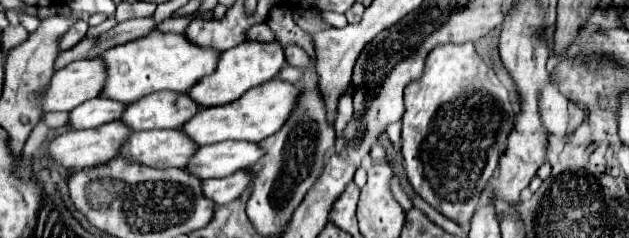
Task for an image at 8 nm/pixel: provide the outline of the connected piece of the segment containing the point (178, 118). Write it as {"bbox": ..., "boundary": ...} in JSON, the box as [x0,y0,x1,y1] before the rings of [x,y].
{"bbox":[120,92,202,130],"boundary":[[[156,92],[128,104],[120,120],[132,130],[180,128],[200,110],[202,108],[188,94]]]}

